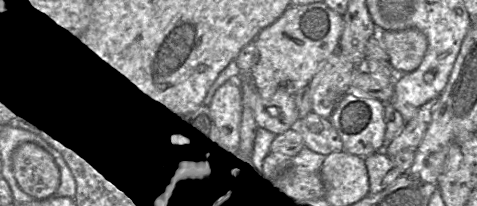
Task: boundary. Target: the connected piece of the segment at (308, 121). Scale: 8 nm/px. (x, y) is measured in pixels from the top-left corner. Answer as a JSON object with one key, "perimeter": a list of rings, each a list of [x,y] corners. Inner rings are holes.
{"perimeter":[[[310,112],[294,127],[302,136],[304,147],[321,154],[342,151],[343,145],[329,119]]]}

